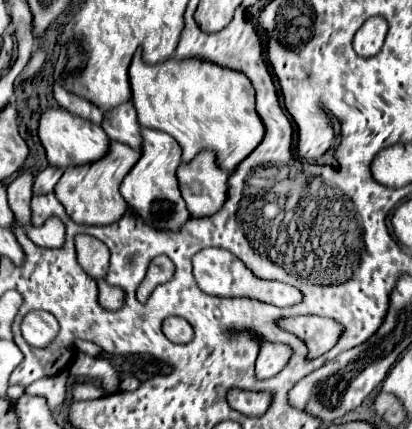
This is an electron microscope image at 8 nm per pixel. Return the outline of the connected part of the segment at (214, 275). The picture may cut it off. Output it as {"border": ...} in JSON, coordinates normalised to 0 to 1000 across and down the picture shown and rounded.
{"border":[[[500,578],[485,583],[471,601],[471,643],[481,667],[498,683],[529,692],[602,692],[617,695],[682,718],[714,713],[718,704],[728,704],[728,681],[714,667],[684,662],[684,657],[650,657],[650,653],[631,653],[621,648],[568,592],[558,592],[553,583],[534,583],[534,578]]]}

